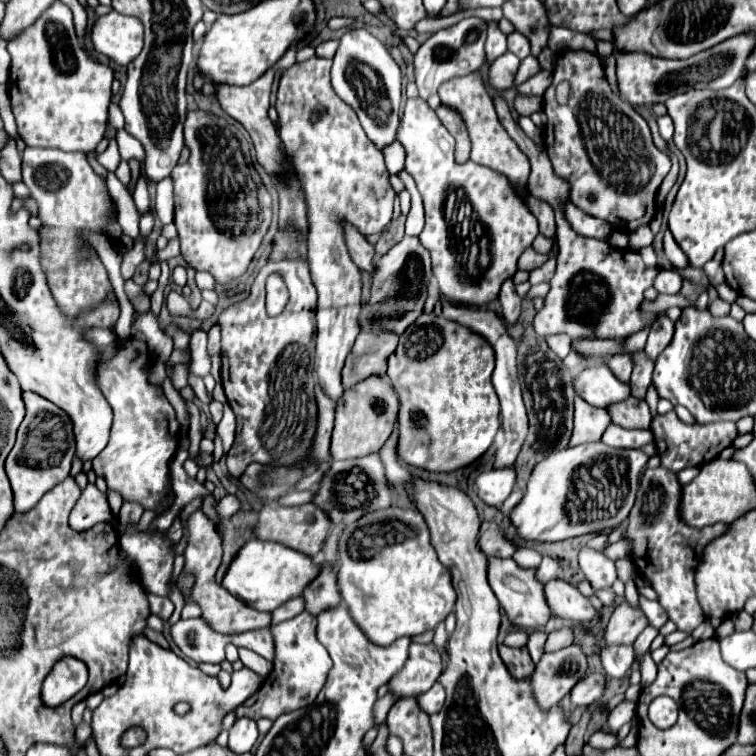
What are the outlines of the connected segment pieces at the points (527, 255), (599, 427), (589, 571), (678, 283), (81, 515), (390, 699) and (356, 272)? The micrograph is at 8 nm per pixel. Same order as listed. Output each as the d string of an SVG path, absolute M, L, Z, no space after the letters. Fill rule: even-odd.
M531 246L519 256L519 262L517 262L517 268L519 270L535 270L535 268L539 268L541 264L545 264L547 262L547 256L545 254L539 254L539 252L535 252Z
M579 396L575 398L575 428L569 440L569 446L579 446L585 442L599 442L611 418L605 408L595 408L583 402Z
M585 546L579 552L579 566L581 566L585 578L589 580L589 584L593 586L593 590L609 588L617 578L615 560L607 558L603 554L603 550L595 550L595 548Z
M659 268L659 274L653 280L653 288L661 294L669 294L669 292L679 292L683 286L683 276L675 270L665 270Z
M87 484L87 488L83 490L81 498L77 500L69 524L73 530L87 530L99 522L111 522L117 524L111 508L109 508L109 500L107 494L101 492L95 484Z
M385 694L383 698L377 700L377 704L375 704L375 724L377 724L377 726L387 718L389 708L391 708L397 700L399 700L399 698L397 698L395 694Z
M313 56L287 68L281 76L275 102L279 114L279 136L305 194L309 220L309 268L313 286L319 294L315 354L319 424L311 464L331 460L329 440L333 430L335 402L343 394L341 368L353 348L357 334L361 332L359 312L363 282L361 270L349 256L343 224L355 226L363 236L383 232L383 228L391 222L393 202L397 196L389 184L391 174L383 162L383 154L373 148L355 112L351 112L351 108L347 108L347 104L343 104L343 100L339 100L331 88L331 64L333 60Z

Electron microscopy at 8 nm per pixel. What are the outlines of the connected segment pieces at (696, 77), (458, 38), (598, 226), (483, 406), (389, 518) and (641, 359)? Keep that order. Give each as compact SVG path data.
M743 34L731 40L725 40L717 44L715 48L701 52L689 60L663 60L641 52L629 52L617 56L617 84L621 96L631 102L633 106L653 106L657 102L665 102L675 94L681 94L695 84L701 82L701 88L705 88L711 80L719 76L719 90L731 86L737 78L745 72L745 60L751 54L751 48L755 46L753 34Z
M465 18L451 28L445 28L445 30L431 34L431 38L415 54L415 62L413 62L419 96L429 98L431 94L437 92L437 88L445 80L479 70L487 62L485 50L483 50L485 36L487 36L487 24L481 18Z
M571 202L565 208L565 216L571 222L573 230L579 232L579 234L583 234L583 236L591 236L591 238L597 238L597 240L607 240L611 236L611 232L613 232L611 224L607 224L605 220L587 216L585 212L577 210Z
M419 316L399 340L399 348L389 358L387 376L399 396L399 458L429 472L451 472L469 466L485 454L499 430L499 400L491 388L495 354L487 340L469 328L443 316Z
M391 506L391 508L385 508L385 510L375 510L375 512L369 512L365 514L363 518L359 518L357 522L349 524L345 530L343 530L343 536L339 540L339 558L341 558L341 566L339 566L339 592L341 592L341 598L343 602L347 604L347 610L351 614L351 618L355 620L355 624L363 630L363 634L367 634L367 638L377 644L377 646L391 646L397 638L401 636L415 636L415 634L423 634L427 630L433 630L439 622L443 622L447 618L447 614L453 610L455 606L455 590L453 590L453 584L451 584L451 574L447 572L447 568L443 568L443 564L439 562L437 554L435 554L435 548L431 546L429 542L429 532L427 532L427 524L423 524L423 516L415 510L403 510L399 506Z
M631 352L633 358L633 374L631 374L631 396L645 400L645 394L651 386L651 372L653 372L653 360L647 358L647 354L641 352Z

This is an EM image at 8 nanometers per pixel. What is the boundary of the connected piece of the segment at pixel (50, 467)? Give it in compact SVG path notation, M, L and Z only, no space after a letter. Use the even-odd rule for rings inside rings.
M23 392L23 400L25 400L25 420L19 426L17 432L17 442L13 446L13 450L9 452L7 460L5 460L5 470L13 488L13 504L15 504L15 512L29 512L45 492L49 492L53 486L57 486L61 480L65 480L69 476L71 470L71 460L75 456L75 440L73 440L73 432L71 432L71 422L69 416L57 408L53 402L45 400L43 396L35 394L35 392ZM57 432L57 434L53 434ZM61 436L65 436L65 440L61 440ZM41 440L47 440L51 444L57 444L53 448L61 450L61 460L53 460L49 458L49 454L45 454L47 458L39 458L41 454Z

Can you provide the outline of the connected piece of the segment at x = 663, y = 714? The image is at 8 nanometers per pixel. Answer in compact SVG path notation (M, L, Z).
M669 696L655 698L648 708L648 717L659 729L668 729L677 722L677 704Z

